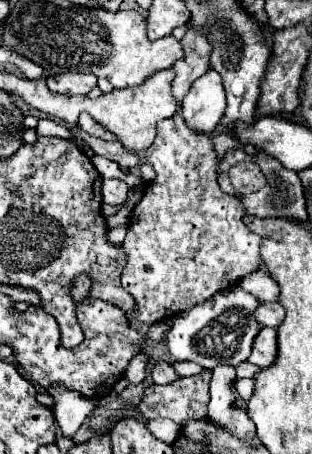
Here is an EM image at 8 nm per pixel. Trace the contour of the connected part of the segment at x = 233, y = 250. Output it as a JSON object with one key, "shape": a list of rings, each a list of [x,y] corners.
{"shape":[[[186,23],[186,35],[182,39],[182,45],[186,55],[172,67],[176,71],[174,97],[178,97],[178,111],[174,117],[170,117],[170,121],[158,123],[156,141],[144,153],[146,163],[150,163],[156,171],[156,179],[144,189],[144,197],[130,217],[126,239],[122,245],[126,249],[122,287],[134,297],[134,321],[142,325],[164,321],[186,309],[192,309],[194,305],[208,301],[214,293],[234,287],[246,273],[254,271],[260,265],[260,237],[256,233],[250,233],[250,229],[242,223],[242,201],[236,195],[222,193],[216,181],[218,165],[212,139],[200,133],[190,133],[190,129],[186,129],[186,125],[182,123],[180,115],[182,97],[188,93],[190,85],[200,75],[204,75],[206,69],[210,69],[212,43],[206,37],[206,27],[194,27],[192,23]]]}

